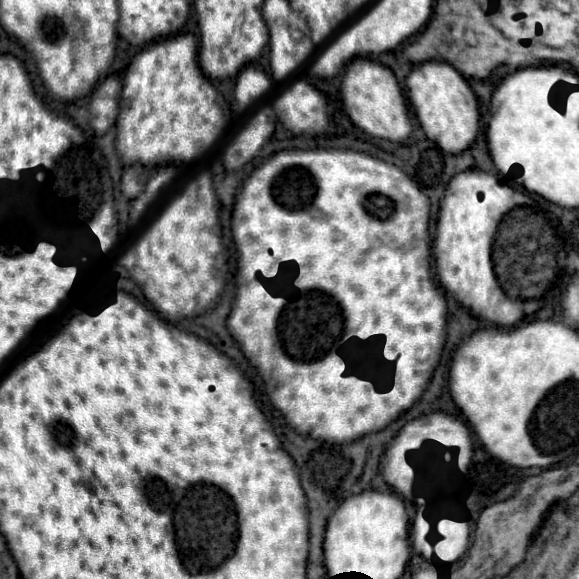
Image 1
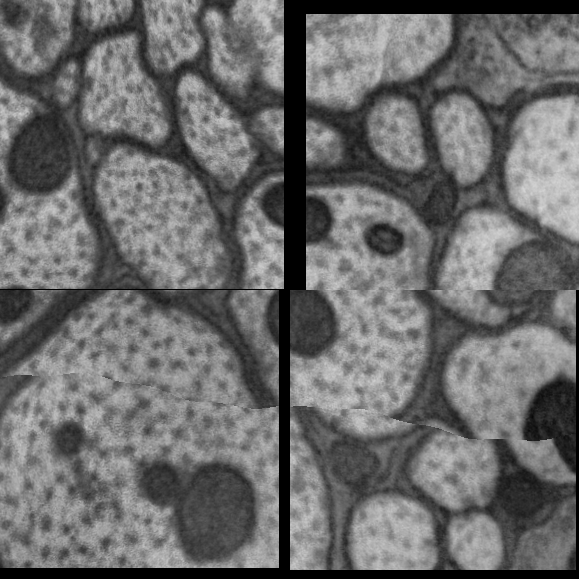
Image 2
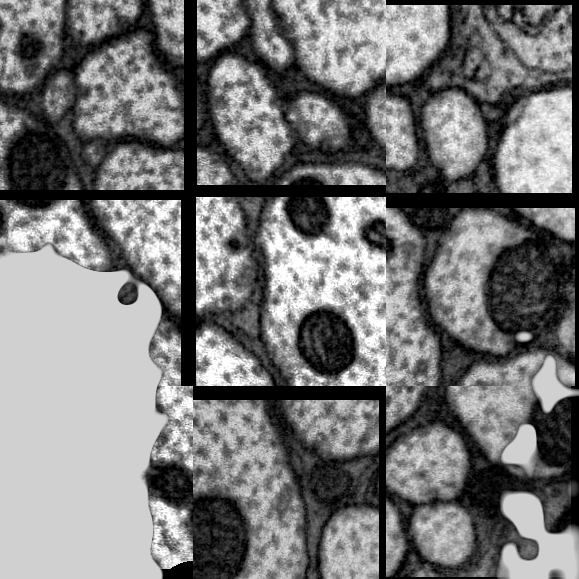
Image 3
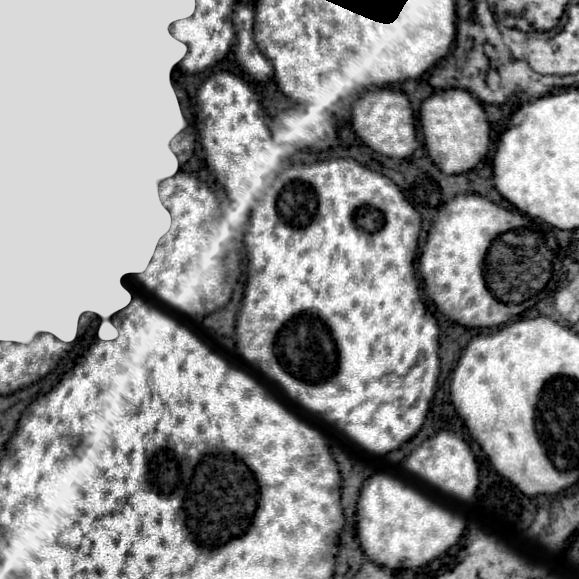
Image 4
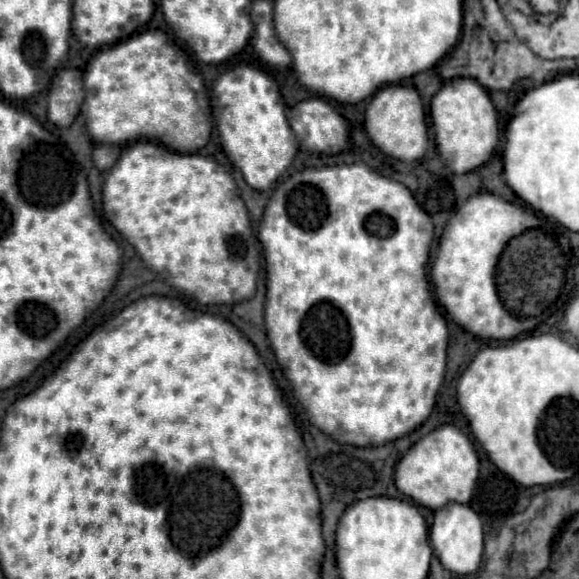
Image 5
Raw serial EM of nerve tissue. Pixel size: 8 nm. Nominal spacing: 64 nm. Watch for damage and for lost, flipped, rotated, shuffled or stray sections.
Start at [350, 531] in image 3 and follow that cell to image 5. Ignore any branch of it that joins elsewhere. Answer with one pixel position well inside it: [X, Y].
[384, 546]

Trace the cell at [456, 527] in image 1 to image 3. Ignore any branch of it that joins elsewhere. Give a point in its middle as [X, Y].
[442, 529]

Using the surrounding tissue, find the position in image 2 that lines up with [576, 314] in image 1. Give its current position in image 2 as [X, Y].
[563, 314]

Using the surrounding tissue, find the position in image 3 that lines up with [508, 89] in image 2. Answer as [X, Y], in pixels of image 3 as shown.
[505, 85]

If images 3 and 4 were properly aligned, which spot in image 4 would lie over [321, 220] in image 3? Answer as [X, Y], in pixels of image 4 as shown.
[311, 208]

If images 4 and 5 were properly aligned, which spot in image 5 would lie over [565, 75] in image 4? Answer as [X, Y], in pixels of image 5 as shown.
[568, 60]

